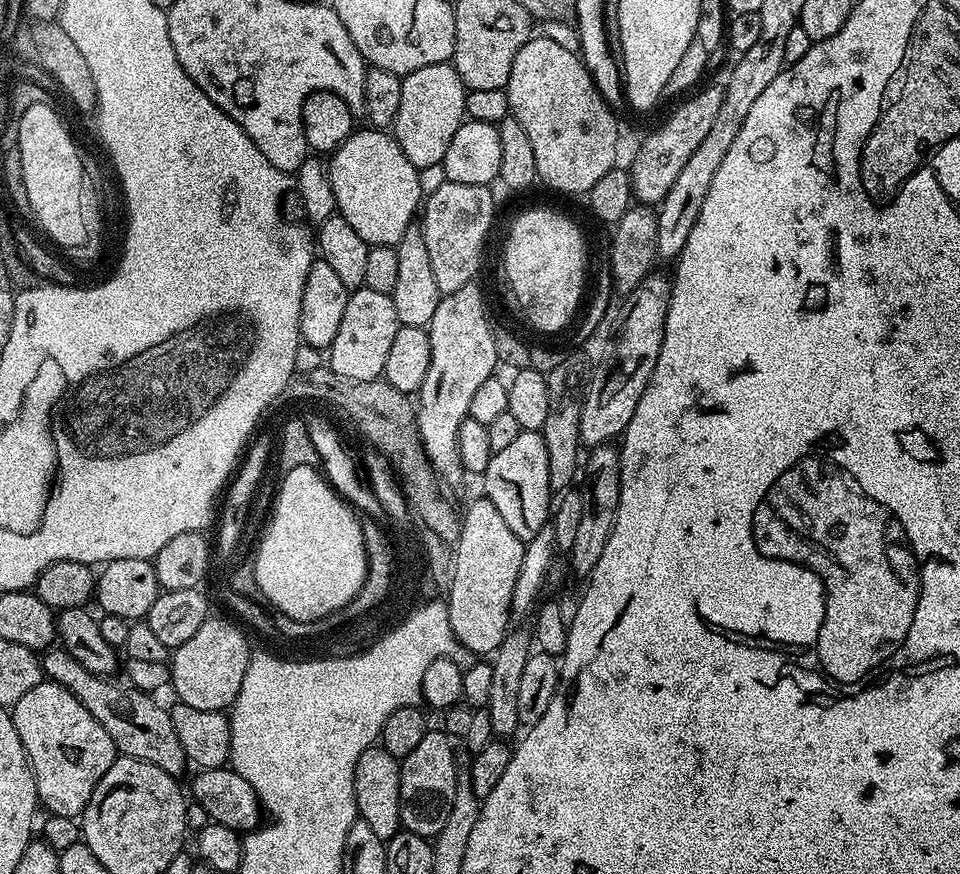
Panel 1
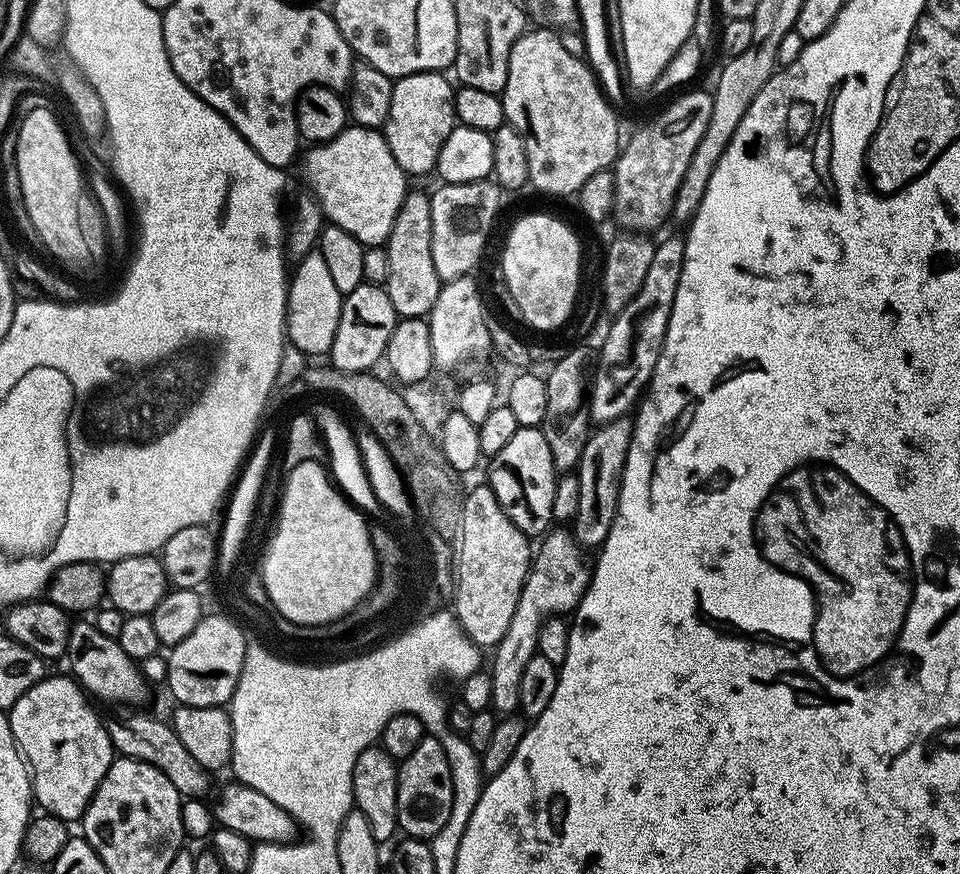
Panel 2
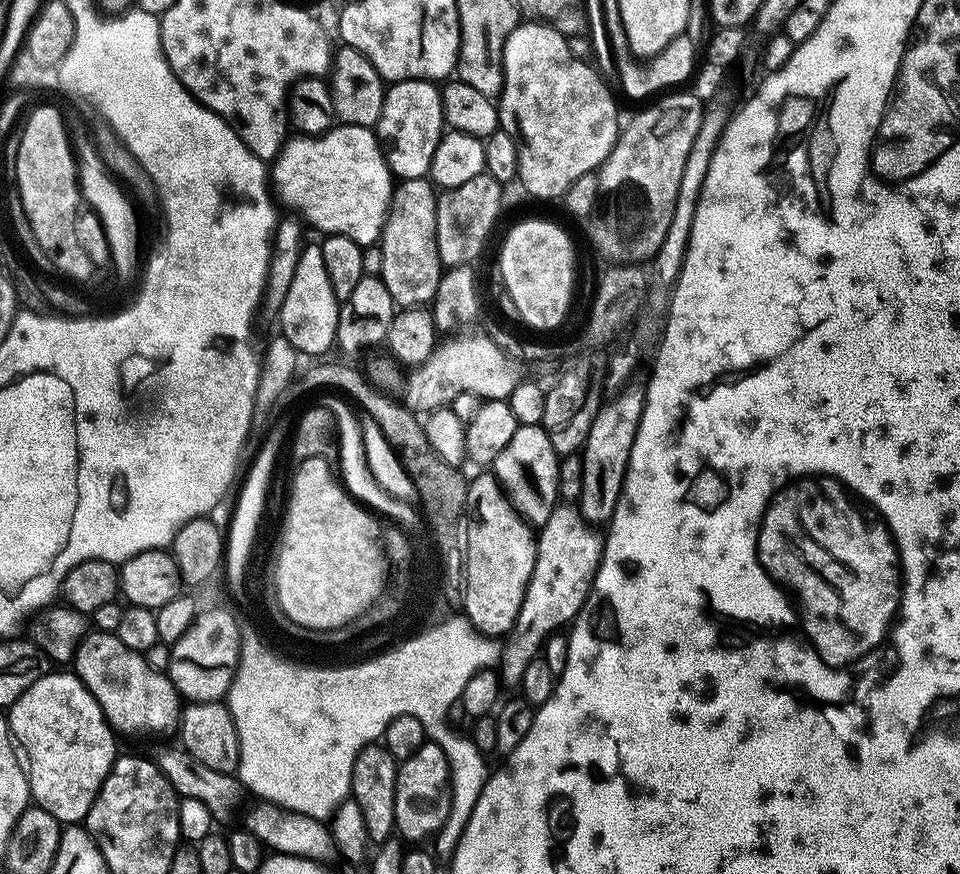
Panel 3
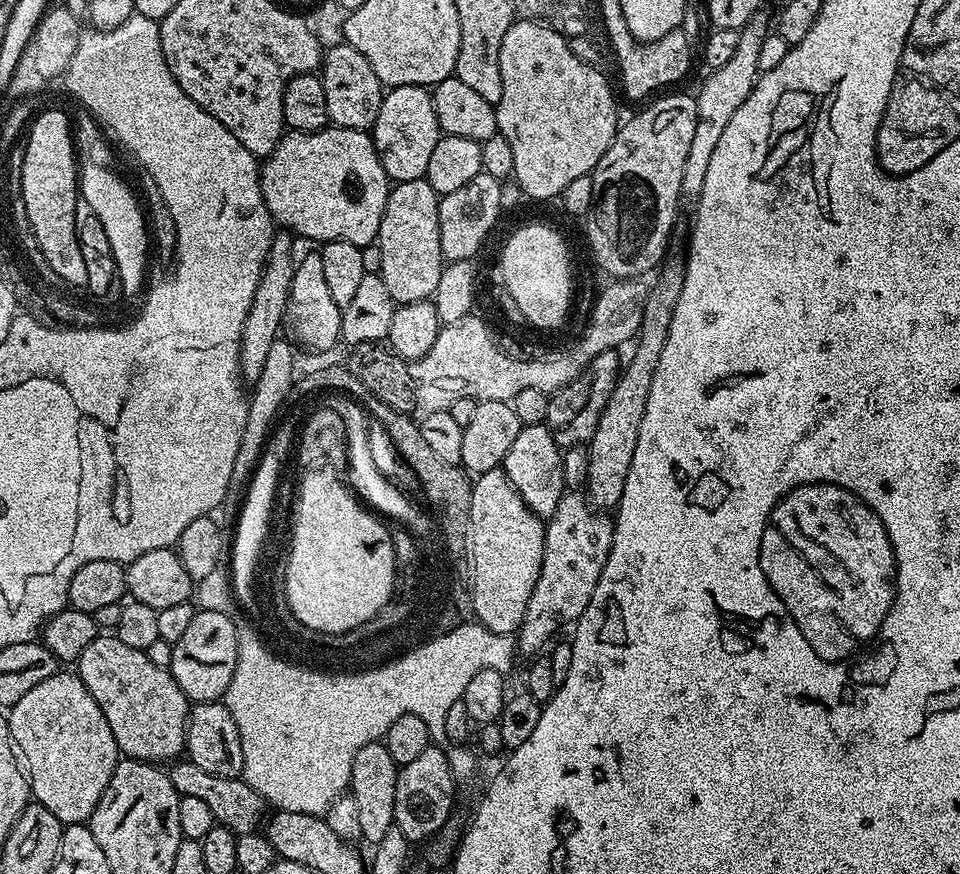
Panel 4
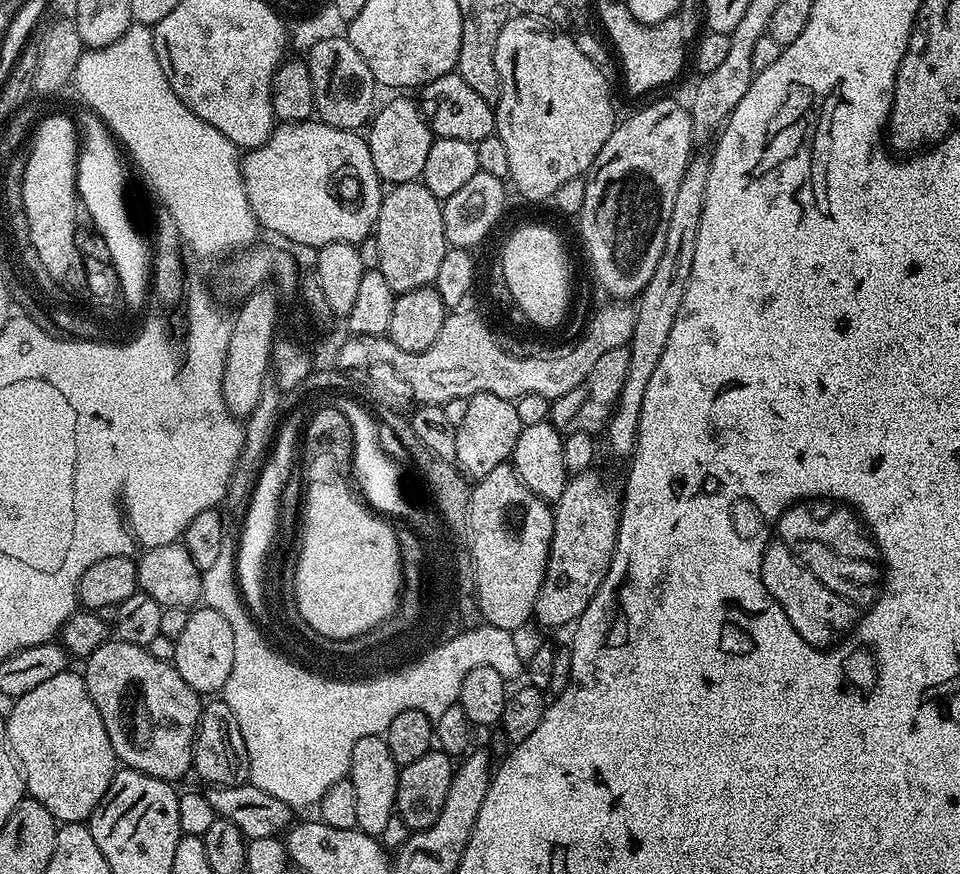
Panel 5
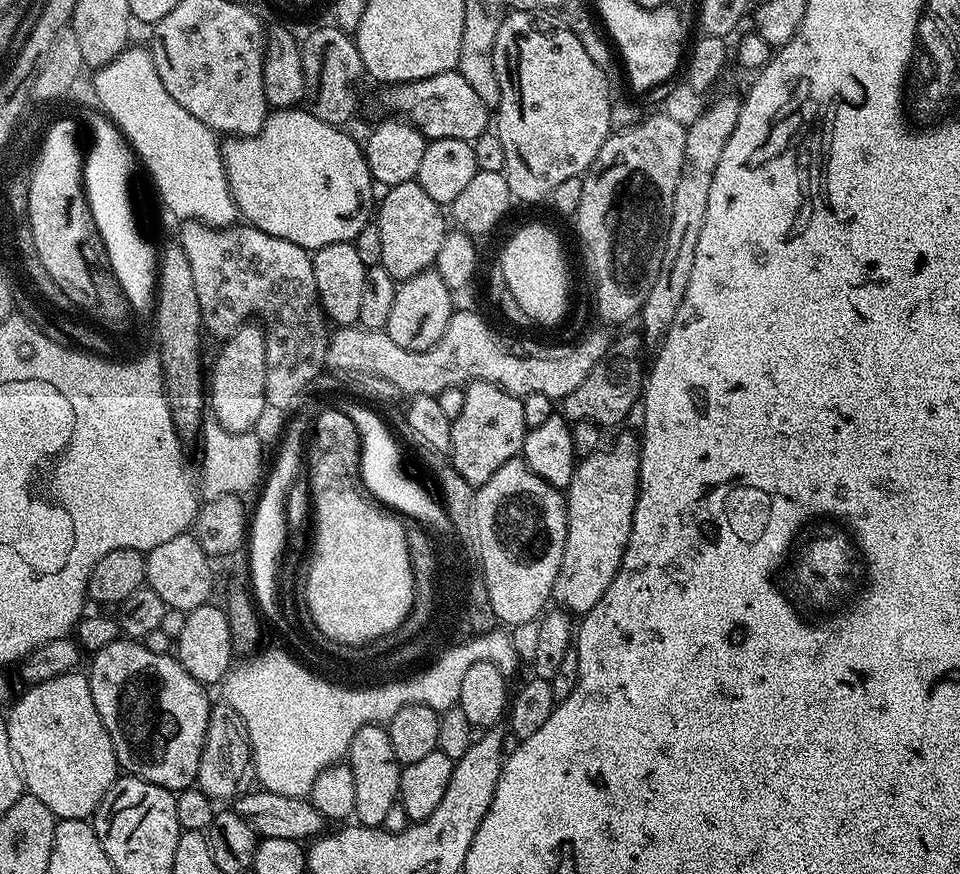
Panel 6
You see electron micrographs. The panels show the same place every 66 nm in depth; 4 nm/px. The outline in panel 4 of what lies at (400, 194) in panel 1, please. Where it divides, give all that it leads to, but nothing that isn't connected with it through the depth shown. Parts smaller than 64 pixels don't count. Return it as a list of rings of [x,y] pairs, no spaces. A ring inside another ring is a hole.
[[[329,126],[318,132],[289,131],[272,155],[263,161],[260,189],[273,221],[291,230],[297,237],[309,236],[312,240],[320,240],[319,242],[348,240],[362,249],[379,237],[390,181],[367,131]]]

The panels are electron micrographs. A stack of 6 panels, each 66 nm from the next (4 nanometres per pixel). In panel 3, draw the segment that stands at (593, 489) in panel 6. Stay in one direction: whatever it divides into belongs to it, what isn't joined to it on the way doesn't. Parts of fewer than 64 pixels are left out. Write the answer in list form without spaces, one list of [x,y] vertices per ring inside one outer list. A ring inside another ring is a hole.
[[[557,506],[550,514],[548,521],[539,525],[534,574],[530,574],[530,582],[526,586],[526,594],[522,598],[520,613],[500,650],[498,675],[500,683],[505,689],[515,689],[522,682],[522,674],[526,670],[526,666],[530,666],[530,662],[541,655],[544,641],[553,632],[571,625],[575,621],[576,615],[582,610],[586,598],[593,592],[596,572],[600,568],[602,540],[599,535],[596,537],[592,532],[595,531],[581,518],[580,509],[576,506]]]

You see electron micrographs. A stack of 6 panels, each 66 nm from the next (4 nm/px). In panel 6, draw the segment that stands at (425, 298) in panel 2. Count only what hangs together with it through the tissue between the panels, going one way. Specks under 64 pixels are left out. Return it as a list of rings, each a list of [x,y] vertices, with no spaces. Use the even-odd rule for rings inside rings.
[[[416,180],[402,182],[383,193],[380,213],[375,213],[374,222],[382,236],[382,258],[379,267],[391,274],[393,280],[403,282],[414,278],[419,272],[429,271],[435,265],[441,246],[444,244],[446,216],[441,205],[432,201],[430,194],[422,190]]]

